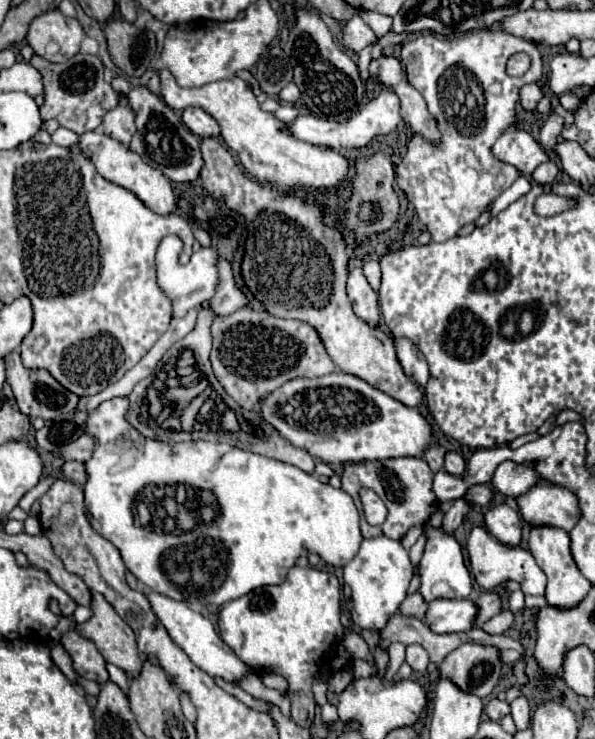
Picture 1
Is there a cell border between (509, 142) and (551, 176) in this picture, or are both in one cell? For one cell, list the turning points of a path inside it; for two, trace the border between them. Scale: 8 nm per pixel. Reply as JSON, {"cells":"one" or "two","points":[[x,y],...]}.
{"cells":"two","points":[[531,179],[533,172],[541,164],[550,162],[550,159],[552,157]]}

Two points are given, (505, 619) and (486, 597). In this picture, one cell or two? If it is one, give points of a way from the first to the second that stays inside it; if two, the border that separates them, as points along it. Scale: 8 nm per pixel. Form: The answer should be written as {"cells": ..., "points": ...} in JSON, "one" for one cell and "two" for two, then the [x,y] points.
{"cells":"two","points":[[481,626],[485,622],[487,622],[487,620],[490,620],[493,616],[499,614],[499,612],[506,606]]}

